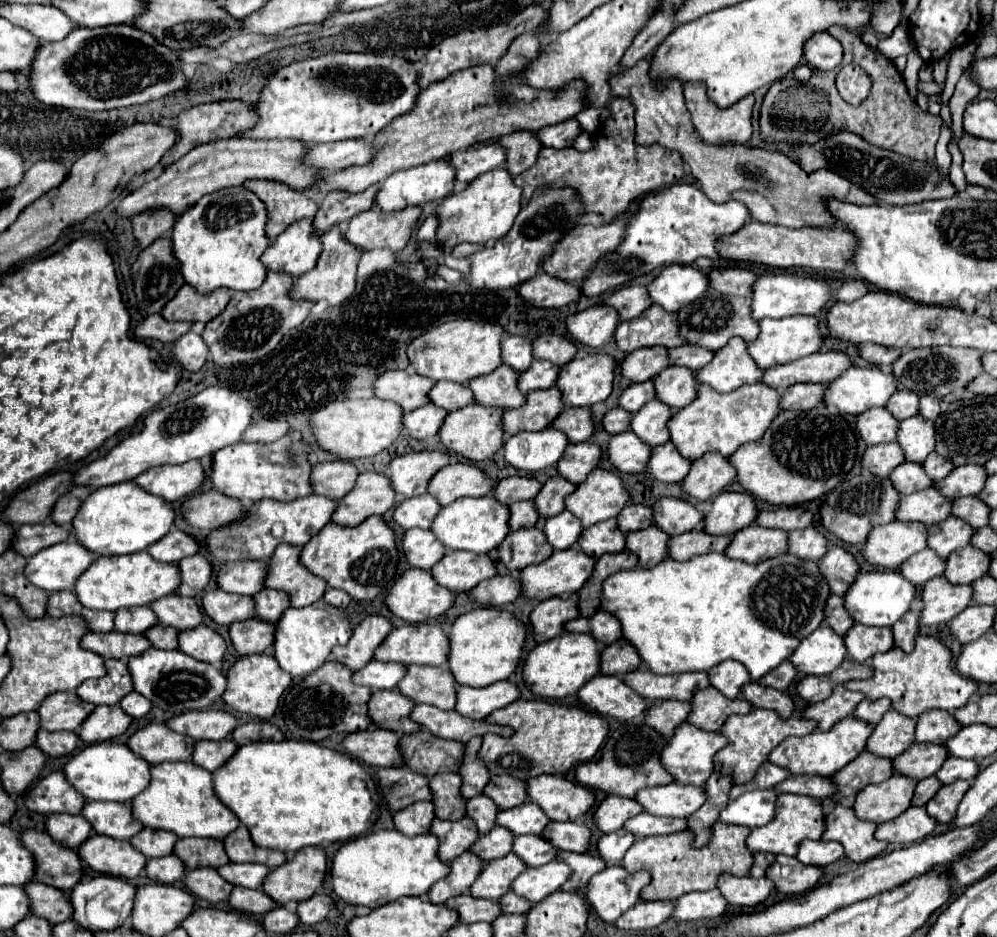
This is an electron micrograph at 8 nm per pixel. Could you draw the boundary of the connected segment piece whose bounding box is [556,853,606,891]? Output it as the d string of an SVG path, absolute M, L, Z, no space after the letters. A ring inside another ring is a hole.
M558 853L556 861L566 861L574 869L570 881L566 881L566 885L562 887L564 891L584 889L590 883L590 877L606 869L606 863L602 859L588 853Z

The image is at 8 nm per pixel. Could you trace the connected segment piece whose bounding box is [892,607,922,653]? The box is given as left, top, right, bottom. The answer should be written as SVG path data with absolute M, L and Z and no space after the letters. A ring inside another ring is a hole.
M912 607L910 613L906 613L906 617L902 617L902 621L896 621L892 625L892 629L894 629L894 641L906 653L910 653L914 649L914 639L918 635L918 619L920 619L920 613L922 613L920 609Z

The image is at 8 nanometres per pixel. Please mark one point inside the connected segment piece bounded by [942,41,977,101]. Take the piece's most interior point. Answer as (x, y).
(961, 56)

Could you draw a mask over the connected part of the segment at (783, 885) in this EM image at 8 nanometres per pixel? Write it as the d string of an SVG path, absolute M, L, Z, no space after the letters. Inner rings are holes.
M778 855L776 863L766 871L766 877L770 877L776 883L776 889L786 895L802 895L808 889L814 889L818 879L822 877L822 869L814 865L804 865L796 857Z

